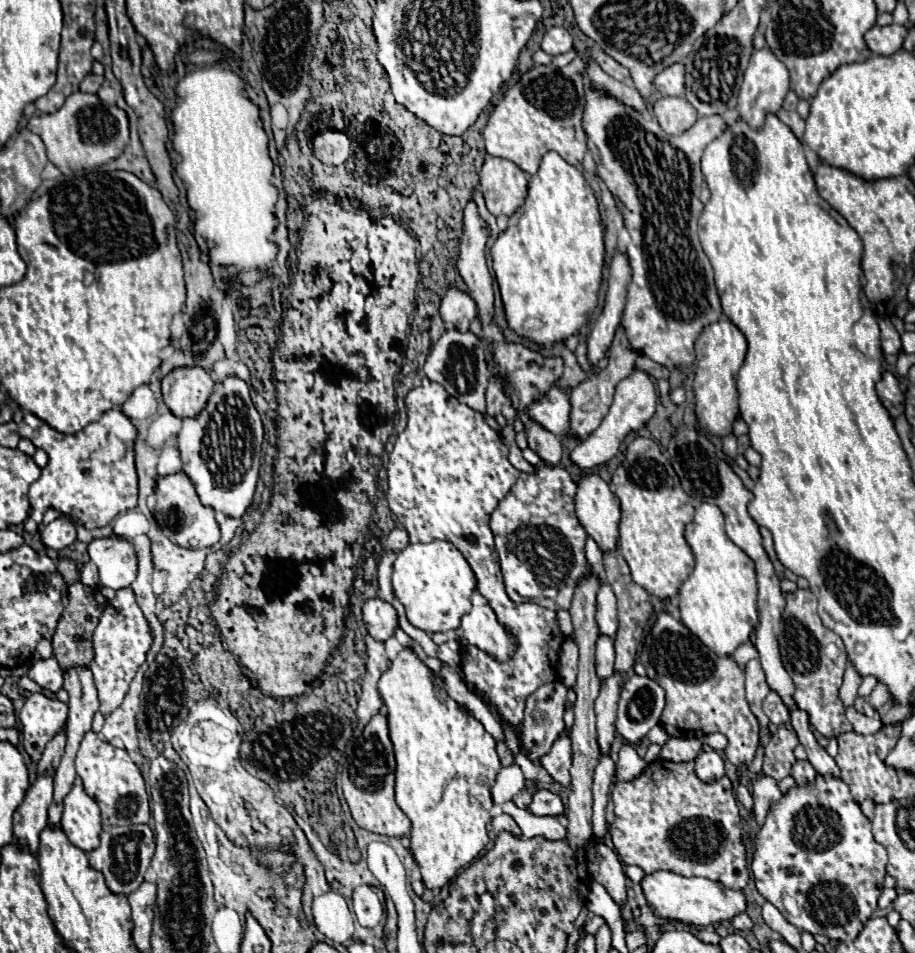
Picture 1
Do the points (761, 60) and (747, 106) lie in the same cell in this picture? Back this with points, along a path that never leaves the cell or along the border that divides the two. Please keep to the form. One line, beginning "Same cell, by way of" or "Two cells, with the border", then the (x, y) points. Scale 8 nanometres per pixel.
Same cell, by way of (750, 98)

